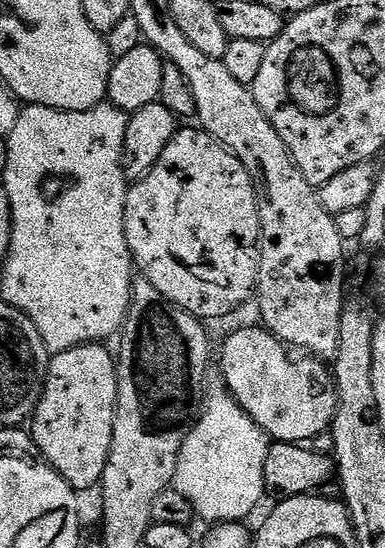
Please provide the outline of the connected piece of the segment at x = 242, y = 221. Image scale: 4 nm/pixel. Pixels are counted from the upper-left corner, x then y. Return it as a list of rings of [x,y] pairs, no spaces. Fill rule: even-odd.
[[[185,126],[177,131],[175,138],[171,138],[167,150],[163,150],[159,162],[155,162],[152,170],[141,180],[128,185],[125,194],[125,237],[129,252],[133,255],[136,271],[147,282],[151,282],[151,286],[155,286],[155,290],[159,290],[159,294],[163,294],[163,298],[167,298],[175,306],[187,310],[202,322],[217,320],[220,316],[235,311],[240,304],[245,304],[248,300],[250,303],[251,297],[257,291],[257,279],[261,269],[261,223],[259,222],[257,191],[253,189],[253,179],[251,174],[247,174],[243,162],[239,162],[239,158],[235,158],[235,154],[231,154],[215,138],[202,132],[200,127]]]

